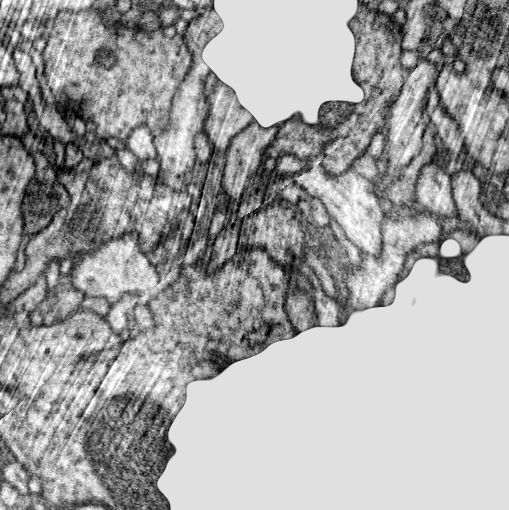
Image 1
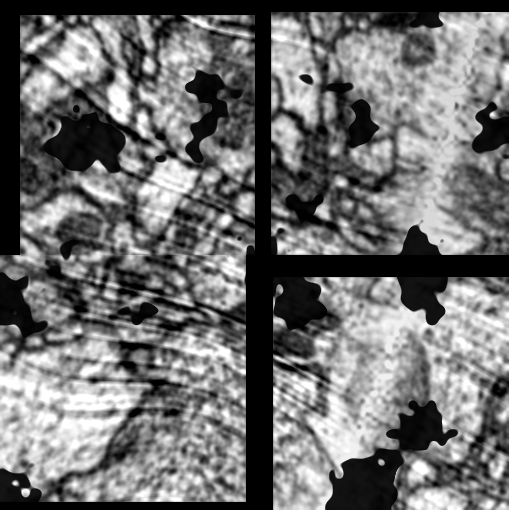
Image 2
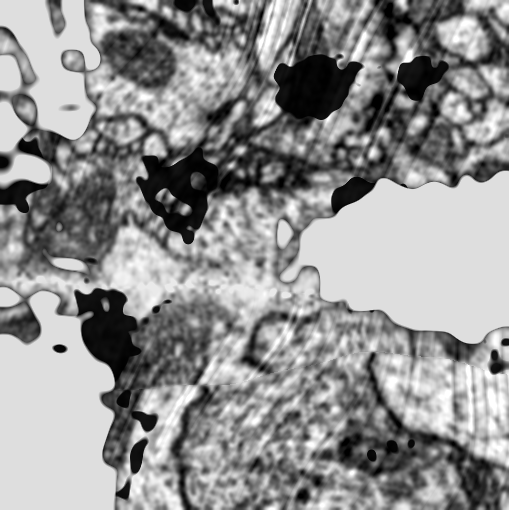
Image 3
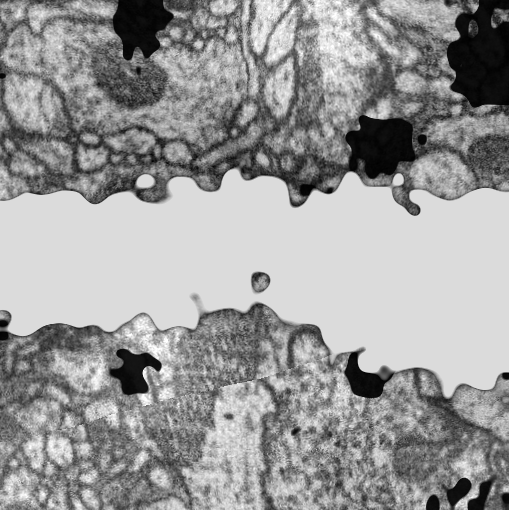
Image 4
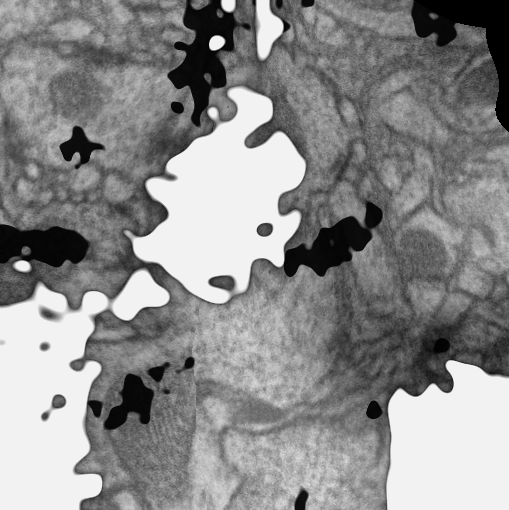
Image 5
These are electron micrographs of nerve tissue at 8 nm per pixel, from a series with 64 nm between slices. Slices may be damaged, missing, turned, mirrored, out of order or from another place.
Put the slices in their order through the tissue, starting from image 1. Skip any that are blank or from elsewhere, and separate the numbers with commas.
1, 2, 5, 3, 4

